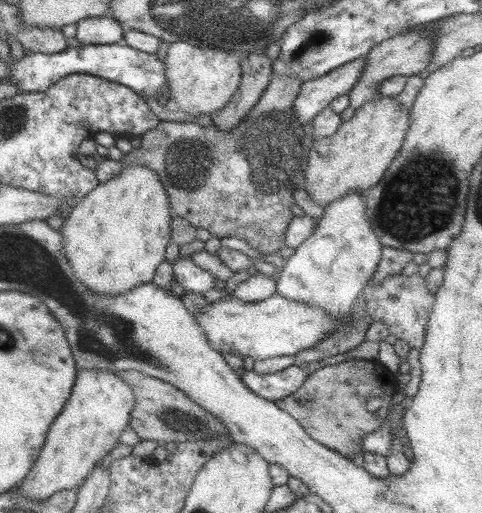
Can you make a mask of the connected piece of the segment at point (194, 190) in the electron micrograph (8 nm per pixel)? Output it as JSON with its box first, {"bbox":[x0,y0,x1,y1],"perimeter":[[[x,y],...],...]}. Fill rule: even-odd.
{"bbox":[120,73,314,259],"perimeter":[[[271,73],[270,81],[256,104],[232,130],[222,132],[212,125],[204,128],[196,121],[160,121],[154,129],[139,136],[140,147],[129,156],[122,157],[120,163],[144,164],[150,168],[164,186],[173,215],[182,217],[195,229],[208,231],[211,237],[242,239],[268,259],[284,245],[284,230],[293,218],[290,212],[292,191],[298,187],[302,189],[304,185],[304,169],[314,139],[305,137],[303,125],[296,121],[292,112],[300,84],[302,81],[298,79]]]}

